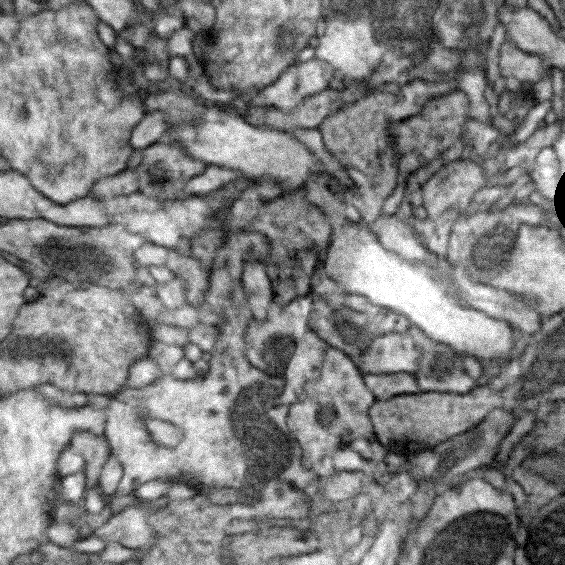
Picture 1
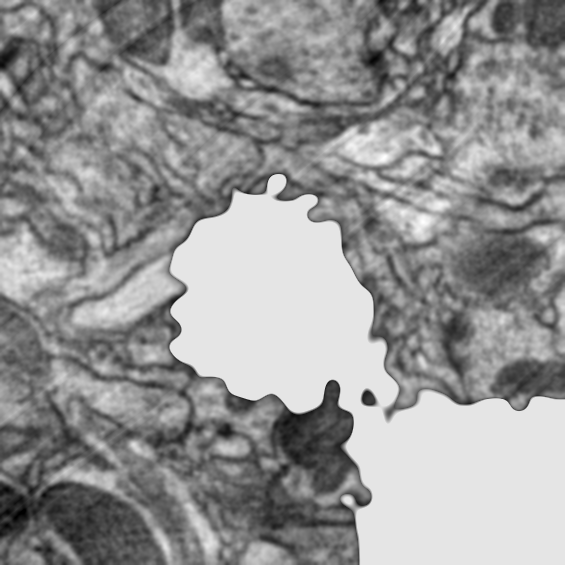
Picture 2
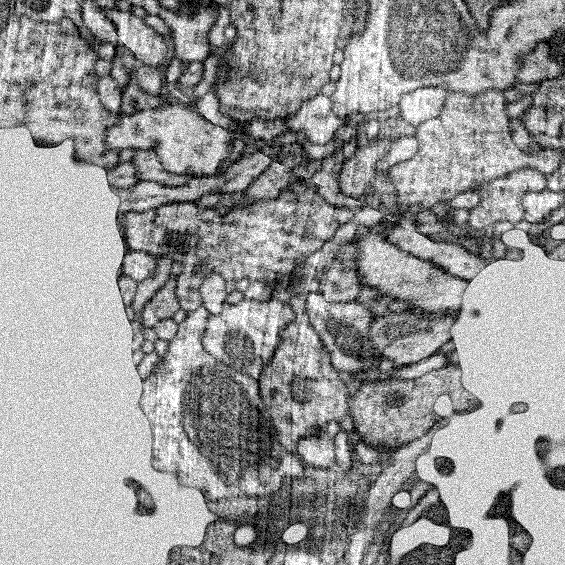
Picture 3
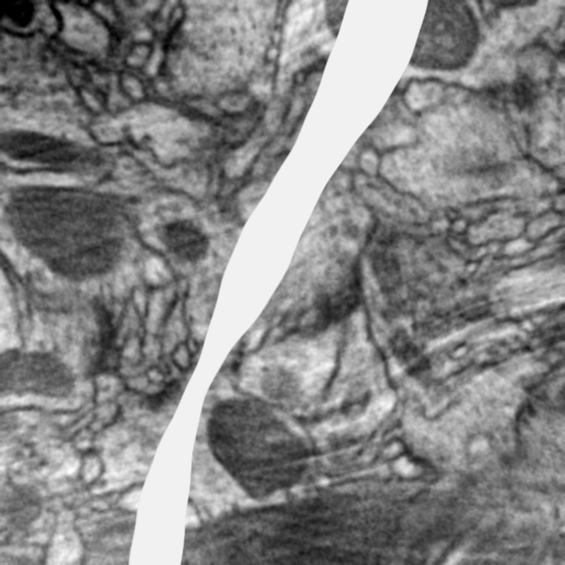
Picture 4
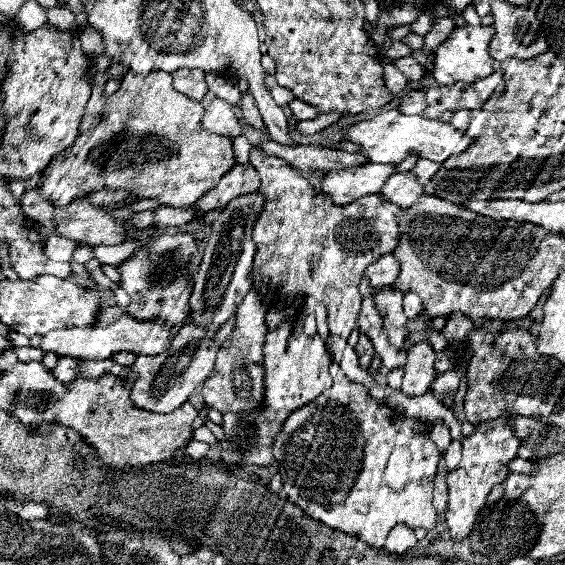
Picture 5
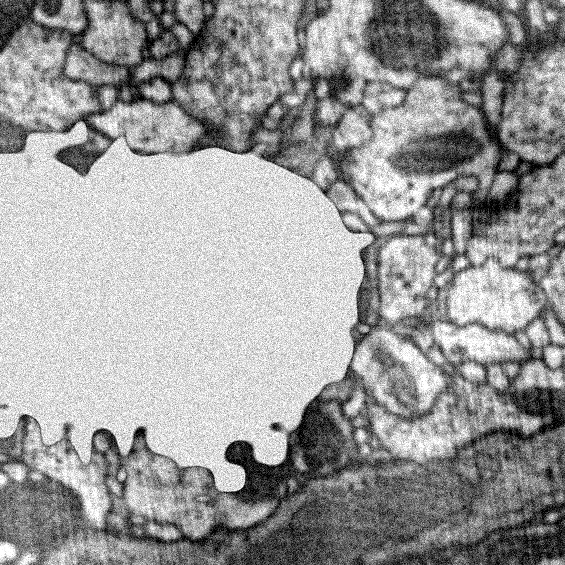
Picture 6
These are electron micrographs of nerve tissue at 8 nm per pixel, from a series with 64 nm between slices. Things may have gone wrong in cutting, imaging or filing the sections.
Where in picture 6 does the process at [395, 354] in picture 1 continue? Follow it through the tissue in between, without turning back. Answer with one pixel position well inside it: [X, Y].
[473, 342]

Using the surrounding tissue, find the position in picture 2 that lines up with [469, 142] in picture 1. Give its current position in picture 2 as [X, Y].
[72, 114]

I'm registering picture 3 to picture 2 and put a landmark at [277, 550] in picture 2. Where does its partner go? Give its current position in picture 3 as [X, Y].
[287, 557]

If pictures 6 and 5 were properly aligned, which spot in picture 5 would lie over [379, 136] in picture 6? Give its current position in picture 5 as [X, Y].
[201, 121]

